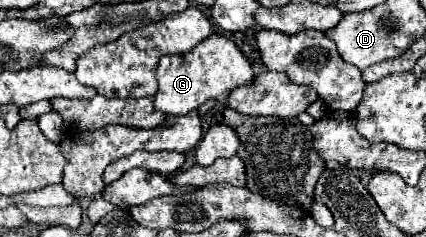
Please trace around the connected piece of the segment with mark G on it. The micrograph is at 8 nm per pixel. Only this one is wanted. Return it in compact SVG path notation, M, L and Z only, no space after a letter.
M212 35L188 53L164 55L160 59L156 77L158 93L154 95L154 105L170 115L186 115L208 99L220 99L236 87L250 85L254 81L254 71L242 51L234 45L234 41L222 35Z

